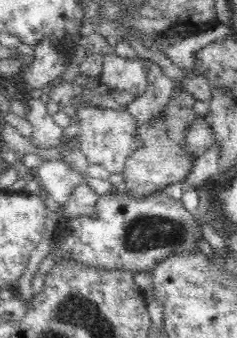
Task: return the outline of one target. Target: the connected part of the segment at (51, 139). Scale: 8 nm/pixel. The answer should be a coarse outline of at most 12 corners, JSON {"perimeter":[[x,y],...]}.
{"perimeter":[[26,96],[31,142],[40,149],[58,147],[63,128],[46,104]]}

